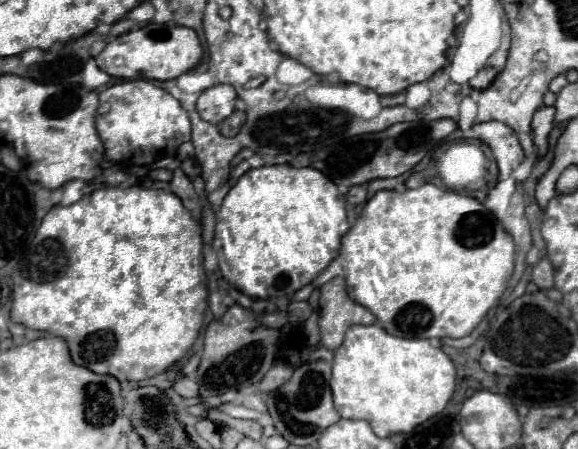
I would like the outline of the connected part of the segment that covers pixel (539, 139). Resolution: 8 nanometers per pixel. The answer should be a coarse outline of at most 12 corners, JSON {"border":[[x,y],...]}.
{"border":[[540,108],[532,120],[538,158],[548,152],[554,108]]}

